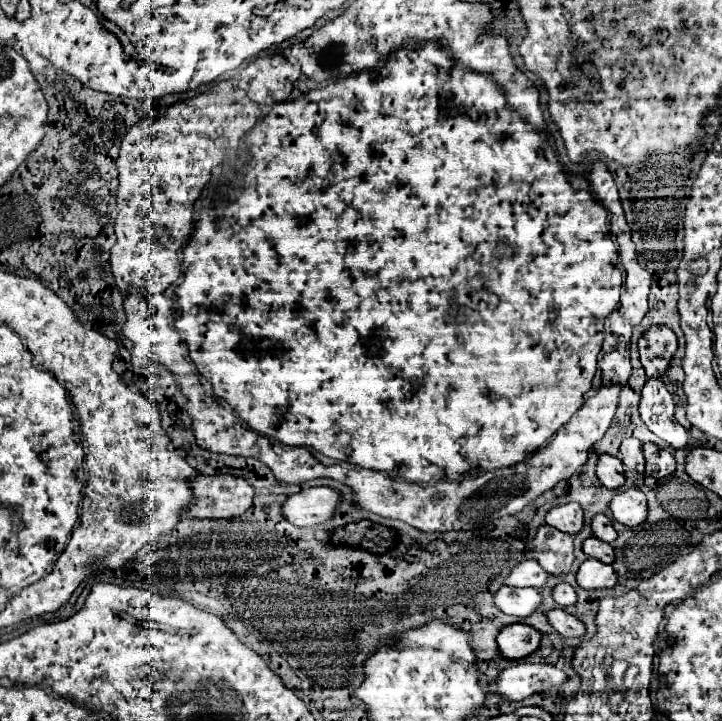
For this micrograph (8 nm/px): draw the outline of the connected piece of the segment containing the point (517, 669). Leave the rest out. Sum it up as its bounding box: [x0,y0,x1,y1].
[497,662,569,700]

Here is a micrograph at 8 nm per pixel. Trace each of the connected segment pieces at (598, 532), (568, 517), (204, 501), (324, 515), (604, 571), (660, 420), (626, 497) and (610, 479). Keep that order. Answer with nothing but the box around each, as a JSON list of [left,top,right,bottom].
[[591,514,617,544],[547,502,583,534],[183,474,253,518],[283,486,341,528],[577,558,617,590],[639,378,689,450],[609,488,647,528],[597,454,625,490]]

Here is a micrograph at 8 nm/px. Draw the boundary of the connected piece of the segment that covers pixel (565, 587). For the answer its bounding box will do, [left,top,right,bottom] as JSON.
[553,582,577,606]

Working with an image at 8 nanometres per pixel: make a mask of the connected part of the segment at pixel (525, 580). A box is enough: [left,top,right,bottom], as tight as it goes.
[505,560,549,588]

